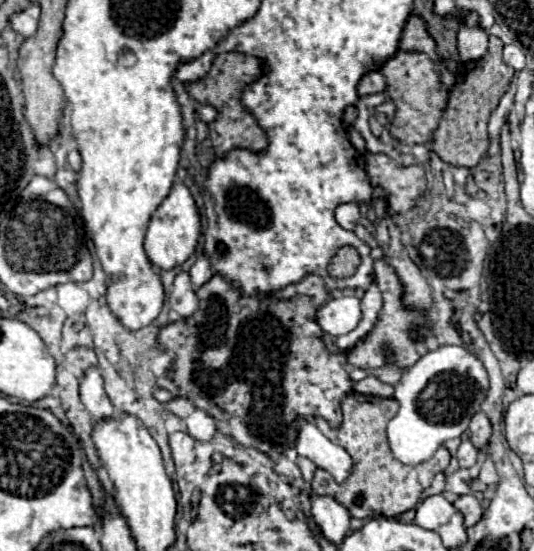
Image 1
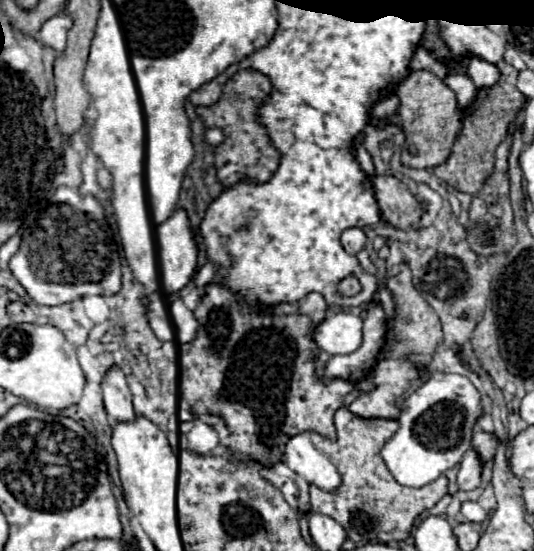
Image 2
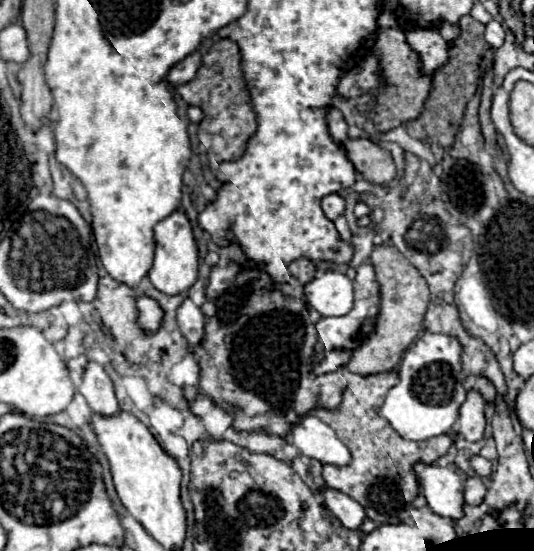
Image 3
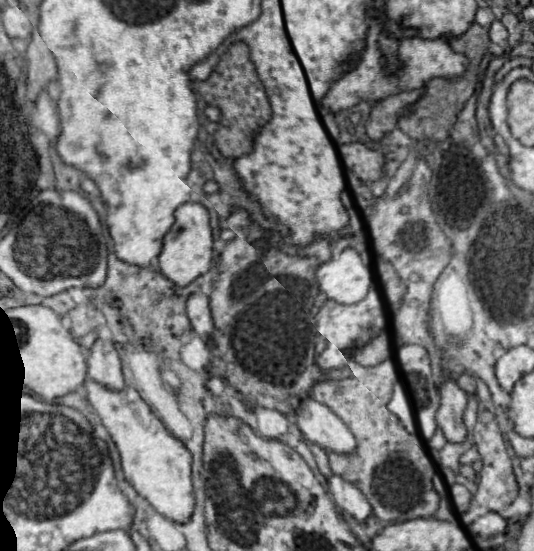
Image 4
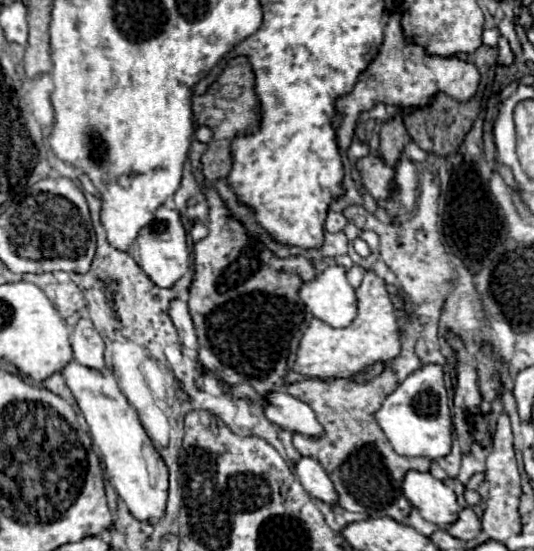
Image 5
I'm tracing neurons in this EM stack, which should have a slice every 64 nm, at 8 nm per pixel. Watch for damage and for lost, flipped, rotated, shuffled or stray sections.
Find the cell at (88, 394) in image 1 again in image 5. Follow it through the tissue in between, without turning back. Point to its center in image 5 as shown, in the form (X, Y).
(87, 345)

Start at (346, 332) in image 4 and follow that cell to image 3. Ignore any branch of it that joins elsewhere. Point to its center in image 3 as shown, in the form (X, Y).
(349, 332)

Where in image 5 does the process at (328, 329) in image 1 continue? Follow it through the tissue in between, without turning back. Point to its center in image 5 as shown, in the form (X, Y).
(330, 298)

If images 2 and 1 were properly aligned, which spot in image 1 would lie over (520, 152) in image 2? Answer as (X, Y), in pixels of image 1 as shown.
(507, 125)

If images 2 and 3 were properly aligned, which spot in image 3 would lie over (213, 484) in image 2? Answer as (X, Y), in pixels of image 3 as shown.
(227, 476)

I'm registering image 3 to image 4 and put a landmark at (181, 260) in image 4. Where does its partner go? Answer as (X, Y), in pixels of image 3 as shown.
(169, 276)

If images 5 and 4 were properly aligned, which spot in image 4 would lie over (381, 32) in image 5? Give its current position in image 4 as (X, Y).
(359, 36)

